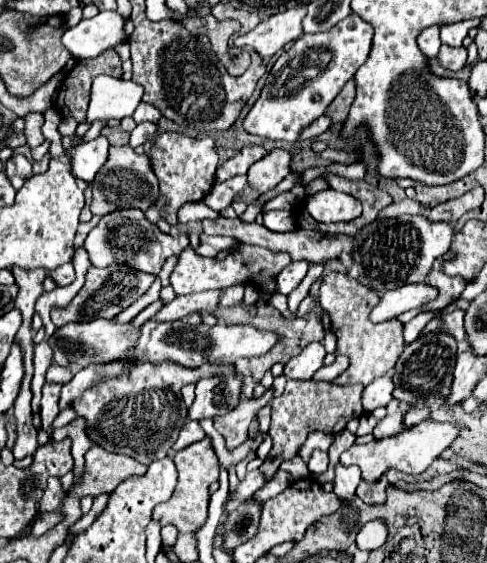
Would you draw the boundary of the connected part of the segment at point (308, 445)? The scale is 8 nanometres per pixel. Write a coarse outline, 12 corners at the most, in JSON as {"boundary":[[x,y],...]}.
{"boundary":[[310,433],[298,451],[308,461],[316,449],[328,451],[334,437],[324,433]]}

